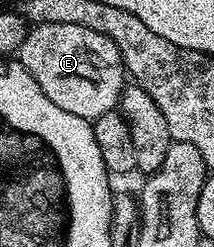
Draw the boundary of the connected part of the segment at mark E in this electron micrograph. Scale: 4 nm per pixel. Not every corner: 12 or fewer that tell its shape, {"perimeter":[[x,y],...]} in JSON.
{"perimeter":[[33,25],[18,59],[56,106],[91,122],[126,85],[119,48]]}

